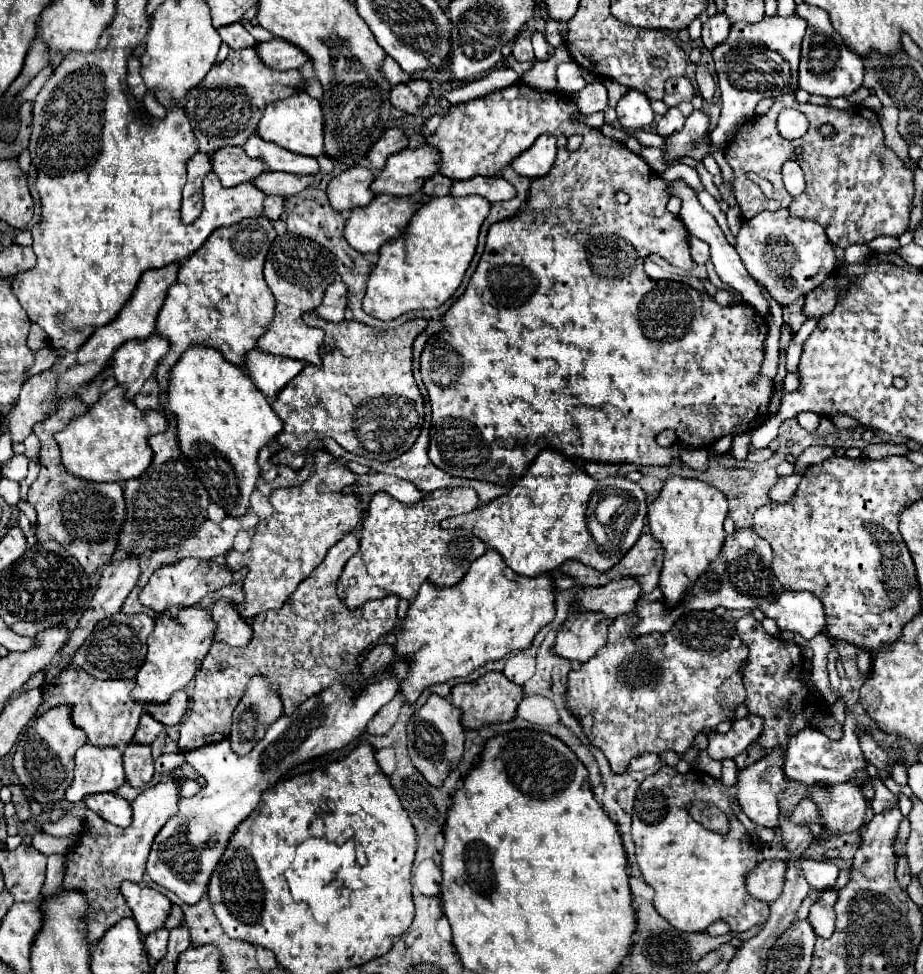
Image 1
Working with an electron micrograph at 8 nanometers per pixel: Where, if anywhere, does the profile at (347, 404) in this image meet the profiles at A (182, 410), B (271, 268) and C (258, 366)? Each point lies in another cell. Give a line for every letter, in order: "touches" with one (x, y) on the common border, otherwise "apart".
A: touches (279, 418)
B: touches (312, 327)
C: touches (289, 381)

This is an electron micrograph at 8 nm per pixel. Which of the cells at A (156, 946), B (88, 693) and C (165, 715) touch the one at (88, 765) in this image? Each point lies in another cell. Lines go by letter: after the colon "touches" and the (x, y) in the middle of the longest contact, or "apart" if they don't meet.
A: apart
B: touches (103, 746)
C: apart

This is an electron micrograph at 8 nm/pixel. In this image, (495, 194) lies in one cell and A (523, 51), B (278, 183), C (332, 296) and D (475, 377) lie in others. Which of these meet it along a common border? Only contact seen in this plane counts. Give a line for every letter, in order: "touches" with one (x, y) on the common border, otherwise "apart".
A: apart
B: apart
C: apart
D: touches (477, 175)

